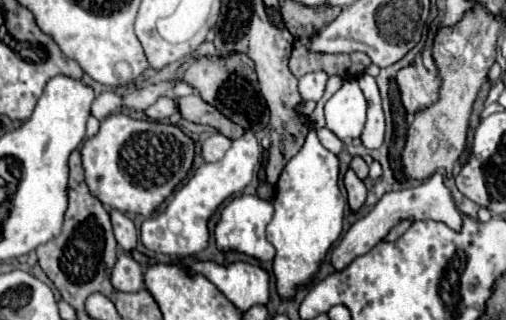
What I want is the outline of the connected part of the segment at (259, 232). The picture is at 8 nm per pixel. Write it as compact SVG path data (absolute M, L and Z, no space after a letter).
M241 195L233 199L221 213L221 221L217 223L215 237L217 247L223 251L239 251L245 255L251 255L259 261L273 261L275 247L265 237L265 227L273 217L273 205L271 201L263 201L257 195Z

